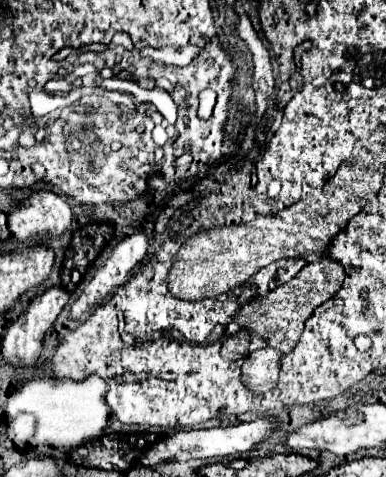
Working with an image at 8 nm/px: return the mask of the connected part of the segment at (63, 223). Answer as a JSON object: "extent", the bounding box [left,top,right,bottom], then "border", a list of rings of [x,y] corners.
{"extent":[8,189,70,241],"border":[[[48,189],[30,193],[28,199],[8,213],[8,229],[20,241],[28,241],[32,235],[46,233],[60,237],[70,223],[70,205],[58,193]]]}

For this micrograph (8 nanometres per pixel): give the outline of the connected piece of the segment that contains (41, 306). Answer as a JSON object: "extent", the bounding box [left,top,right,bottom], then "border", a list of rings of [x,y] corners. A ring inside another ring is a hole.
{"extent":[2,287,68,365],"border":[[[52,287],[52,289],[44,291],[42,295],[34,297],[28,303],[28,307],[20,313],[20,317],[8,325],[4,341],[2,341],[2,357],[6,361],[10,361],[12,365],[34,365],[38,361],[42,345],[44,345],[44,333],[52,327],[52,323],[56,321],[56,317],[60,315],[60,311],[66,303],[68,303],[68,293],[62,287]]]}

